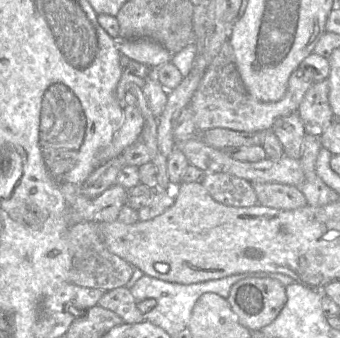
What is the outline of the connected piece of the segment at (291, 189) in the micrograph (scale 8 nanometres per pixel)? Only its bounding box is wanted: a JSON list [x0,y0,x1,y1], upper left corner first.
[252,183,307,210]

